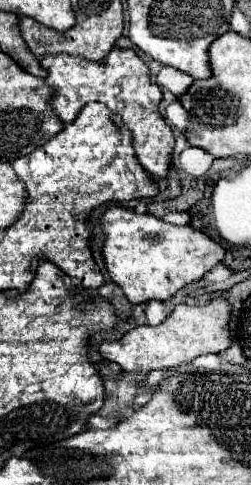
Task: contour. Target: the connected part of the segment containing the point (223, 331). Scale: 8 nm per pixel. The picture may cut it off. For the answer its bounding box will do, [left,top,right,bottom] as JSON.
[100,298,232,372]

